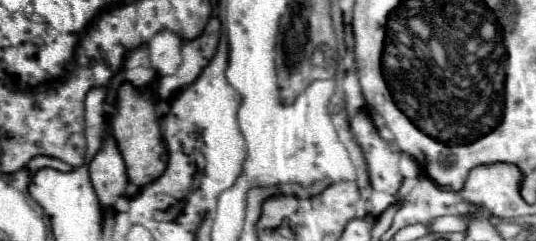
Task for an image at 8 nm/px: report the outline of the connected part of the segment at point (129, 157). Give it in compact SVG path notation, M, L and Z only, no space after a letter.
M124 83L118 91L118 105L112 117L112 135L114 139L118 139L118 149L124 157L130 183L144 187L162 175L162 171L166 169L166 147L160 135L154 103L146 101L130 83Z

